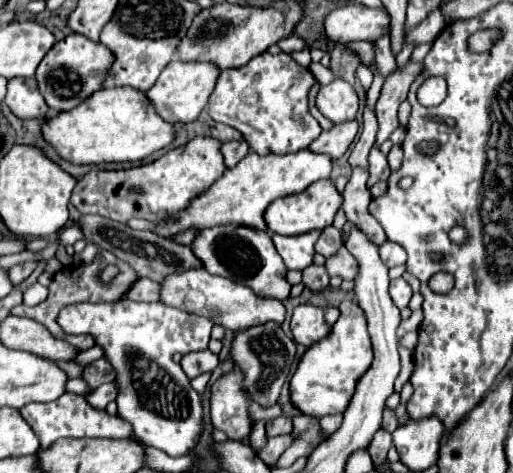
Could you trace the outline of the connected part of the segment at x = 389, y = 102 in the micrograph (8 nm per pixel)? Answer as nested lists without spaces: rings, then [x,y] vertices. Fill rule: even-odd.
[[[408,60],[404,66],[396,68],[384,82],[382,94],[378,98],[376,104],[376,114],[378,114],[378,136],[376,136],[376,144],[380,146],[384,140],[390,138],[390,134],[400,128],[398,122],[398,106],[406,100],[408,90],[412,86],[412,82],[422,74],[424,70],[424,62],[414,62]]]

